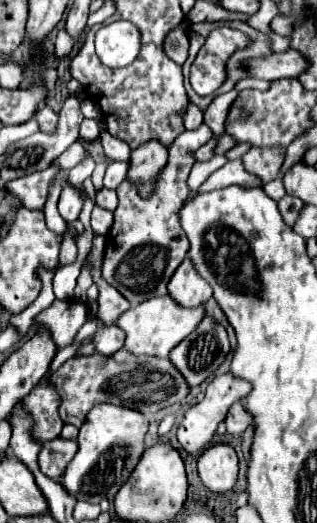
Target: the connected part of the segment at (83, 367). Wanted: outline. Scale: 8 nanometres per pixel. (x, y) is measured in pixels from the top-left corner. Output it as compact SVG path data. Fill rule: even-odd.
M119 349L109 357L101 353L87 357L71 357L51 375L51 381L61 395L61 419L75 427L81 427L87 413L99 403L125 405L143 415L153 415L155 411L185 399L191 391L185 377L169 359L137 357L131 355L127 349Z

